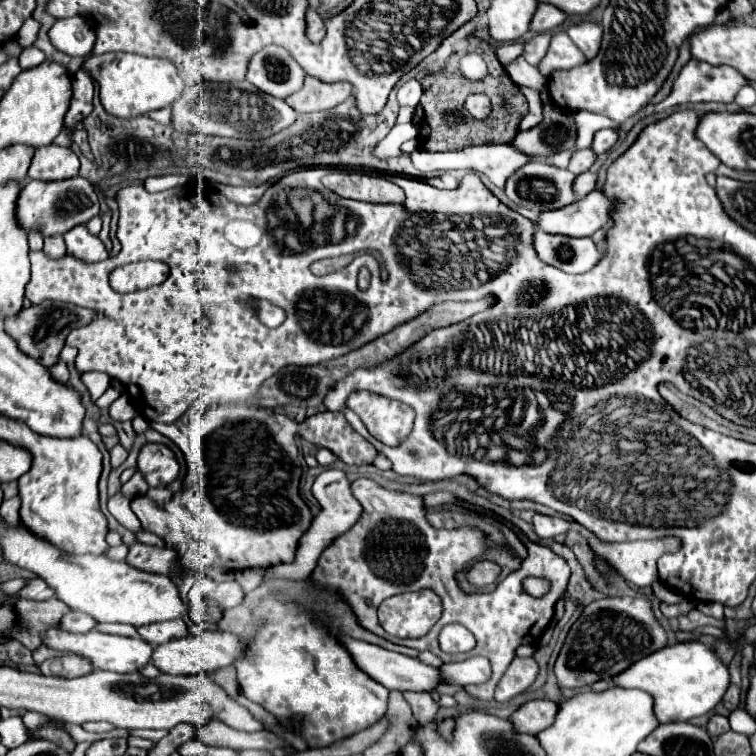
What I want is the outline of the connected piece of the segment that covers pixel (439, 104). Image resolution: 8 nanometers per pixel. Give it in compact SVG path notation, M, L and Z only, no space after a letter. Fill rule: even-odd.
M469 38L467 52L477 52L483 56L483 60L487 60L489 72L487 72L485 80L471 82L465 76L461 76L461 72L455 66L441 68L441 72L427 74L421 80L423 98L415 110L415 122L419 126L431 126L429 138L423 140L427 150L455 150L455 148L461 150L471 144L489 144L489 142L509 144L517 136L517 126L519 126L521 118L527 114L525 96L519 92L517 84L511 82L511 78L507 78L507 72L501 66L501 62L497 60L491 44L485 40L479 40L479 38ZM473 92L485 92L493 102L493 110L485 120L475 120L465 110L465 98Z

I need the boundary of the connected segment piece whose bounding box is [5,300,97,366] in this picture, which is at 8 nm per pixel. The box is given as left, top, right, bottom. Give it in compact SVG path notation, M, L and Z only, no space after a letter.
M45 300L41 304L31 304L29 308L21 308L17 316L7 318L5 330L7 334L11 334L11 338L17 340L19 350L23 350L27 356L39 360L43 366L53 366L59 360L59 352L65 344L65 336L69 334L69 330L91 322L95 316L97 316L95 312L67 304L67 302Z

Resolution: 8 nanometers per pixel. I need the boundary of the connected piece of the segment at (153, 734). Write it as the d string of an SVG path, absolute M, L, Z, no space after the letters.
M135 729L129 730L129 736L141 736L141 738L149 738L149 740L153 740L153 742L157 742L157 740L161 740L163 738L163 734L167 734L167 730L160 729Z

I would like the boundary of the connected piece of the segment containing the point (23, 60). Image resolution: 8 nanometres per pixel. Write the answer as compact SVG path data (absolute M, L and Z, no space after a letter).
M35 46L25 48L25 50L21 52L21 56L19 56L19 66L21 66L23 70L35 68L35 66L39 66L41 62L45 62L45 54L43 54L39 48L35 48Z

